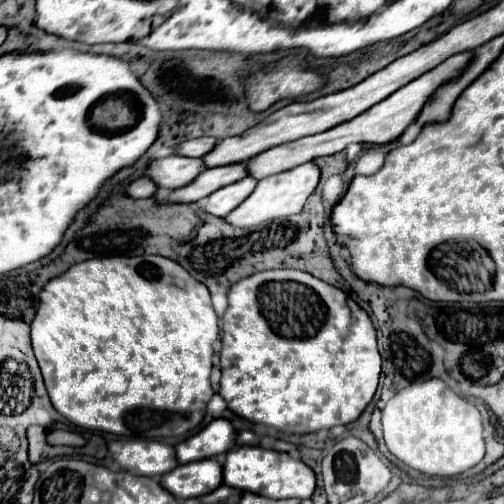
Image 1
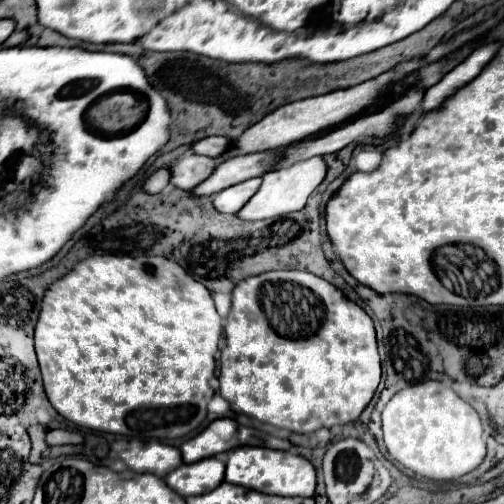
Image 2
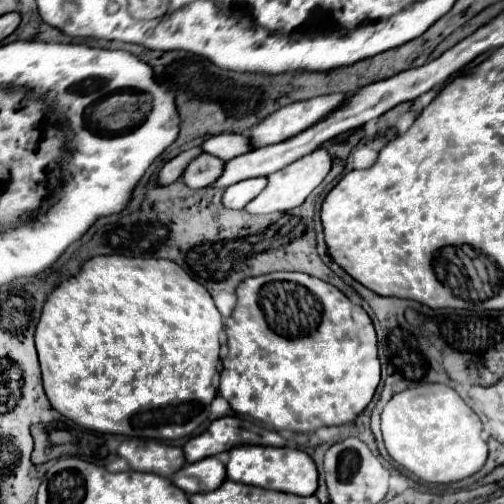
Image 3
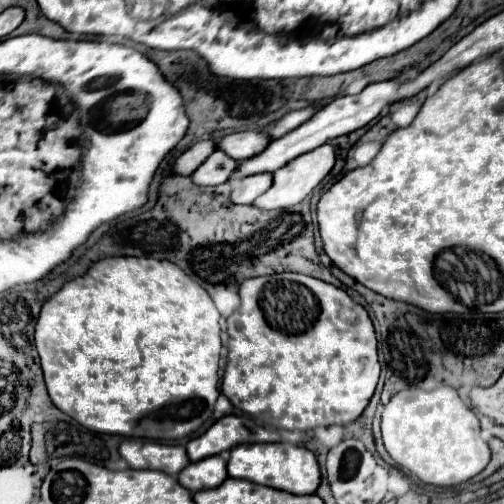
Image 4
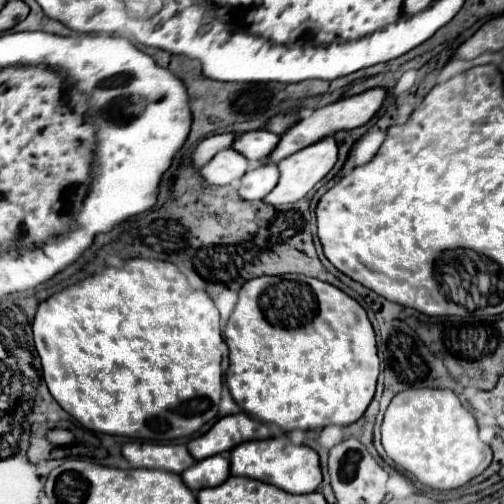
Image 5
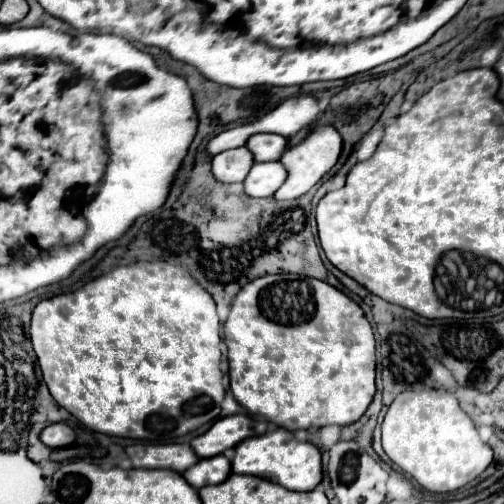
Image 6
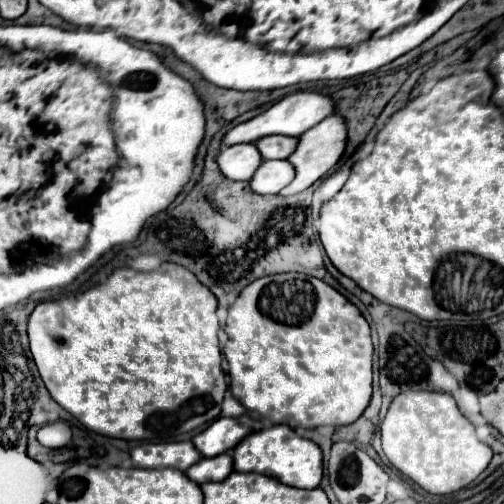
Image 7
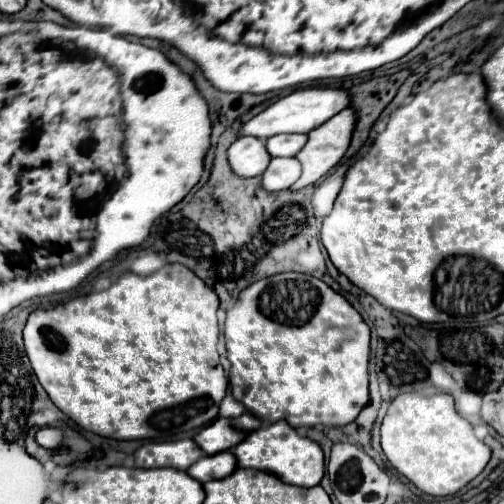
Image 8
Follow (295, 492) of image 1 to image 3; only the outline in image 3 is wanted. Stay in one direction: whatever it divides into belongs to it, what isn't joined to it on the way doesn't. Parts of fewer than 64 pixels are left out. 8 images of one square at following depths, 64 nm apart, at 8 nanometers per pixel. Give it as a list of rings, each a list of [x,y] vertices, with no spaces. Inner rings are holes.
[[[236,446],[230,450],[230,462],[226,464],[226,470],[228,480],[296,496],[312,496],[318,488],[318,470],[314,460],[306,452],[286,446]]]

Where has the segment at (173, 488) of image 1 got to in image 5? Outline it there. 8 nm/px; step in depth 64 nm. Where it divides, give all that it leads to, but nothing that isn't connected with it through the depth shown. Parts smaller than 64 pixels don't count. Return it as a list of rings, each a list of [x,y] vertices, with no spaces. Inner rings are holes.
[[[210,456],[208,460],[194,462],[192,468],[184,470],[180,476],[192,492],[198,492],[202,488],[222,484],[230,476],[228,464],[230,462],[224,456]]]

